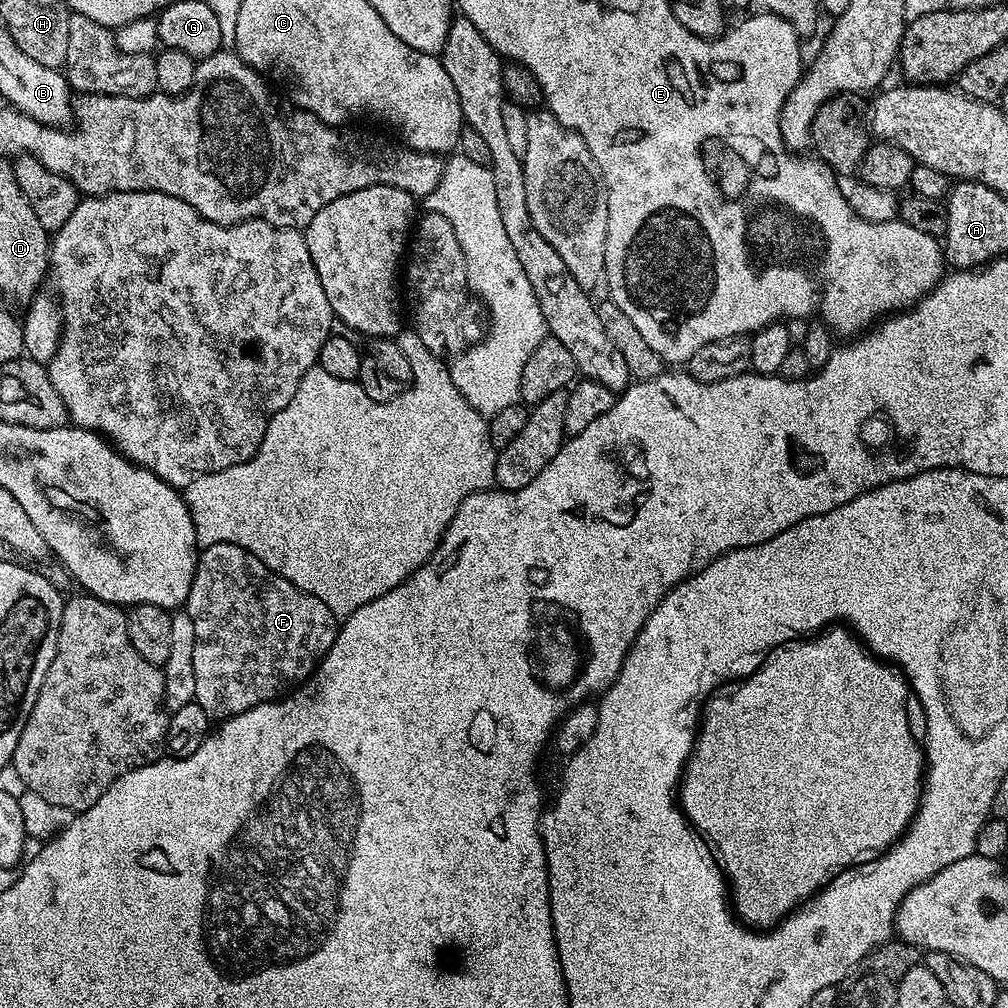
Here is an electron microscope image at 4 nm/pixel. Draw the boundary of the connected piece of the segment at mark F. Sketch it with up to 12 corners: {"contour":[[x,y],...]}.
{"contour":[[233,544],[197,555],[194,702],[307,681],[338,617]]}

